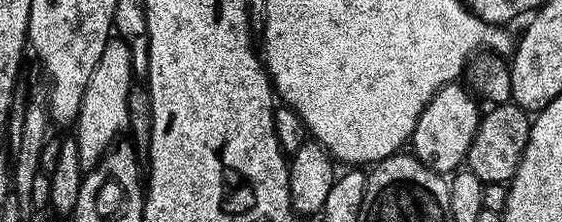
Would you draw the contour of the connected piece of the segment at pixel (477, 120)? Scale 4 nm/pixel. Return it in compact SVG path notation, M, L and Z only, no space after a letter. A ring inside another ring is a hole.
M464 83L444 84L423 110L413 131L411 148L417 159L429 165L435 172L456 173L465 164L465 155L481 124L483 108L477 103L478 97Z

